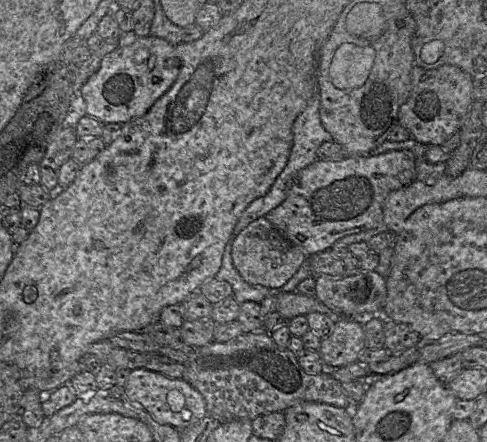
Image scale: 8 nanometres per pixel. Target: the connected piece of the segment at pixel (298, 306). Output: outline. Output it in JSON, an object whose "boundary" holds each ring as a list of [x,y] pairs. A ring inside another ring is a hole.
{"boundary":[[[297,292],[280,293],[277,296],[277,312],[282,315],[286,321],[300,315],[308,315],[312,312],[319,312],[325,314],[336,321],[344,318],[336,314],[317,298],[308,297]]]}

